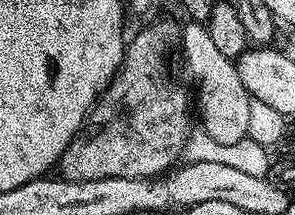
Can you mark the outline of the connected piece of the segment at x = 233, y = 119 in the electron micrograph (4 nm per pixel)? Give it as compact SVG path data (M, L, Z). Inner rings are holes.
M191 20L186 24L182 30L182 46L186 66L196 86L203 133L218 144L236 144L247 137L251 96L240 81L233 59L223 55L212 43L207 25Z

